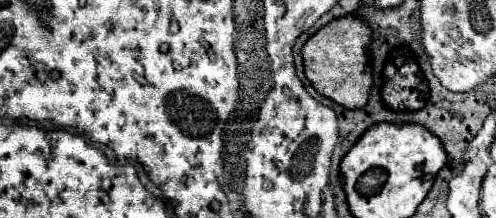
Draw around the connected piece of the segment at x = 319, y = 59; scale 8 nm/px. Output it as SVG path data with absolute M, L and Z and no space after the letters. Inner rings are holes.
M341 17L327 23L303 45L303 67L305 77L311 85L327 99L339 103L345 109L361 109L367 103L371 89L371 69L369 69L369 25L355 17Z

